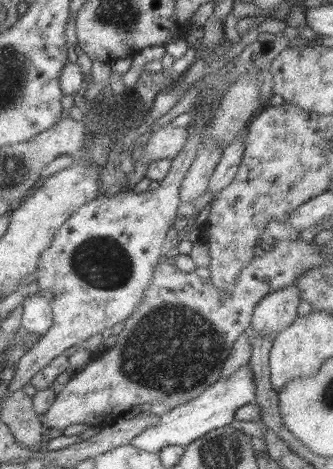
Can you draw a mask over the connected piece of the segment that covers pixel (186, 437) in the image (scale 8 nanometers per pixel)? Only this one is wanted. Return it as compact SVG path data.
M249 364L237 368L230 376L219 378L197 397L183 402L181 405L160 415L160 420L153 426L138 433L129 444L148 452L158 452L165 446L189 445L191 441L201 437L211 429L221 428L233 421L235 411L243 404L254 402L256 385Z

